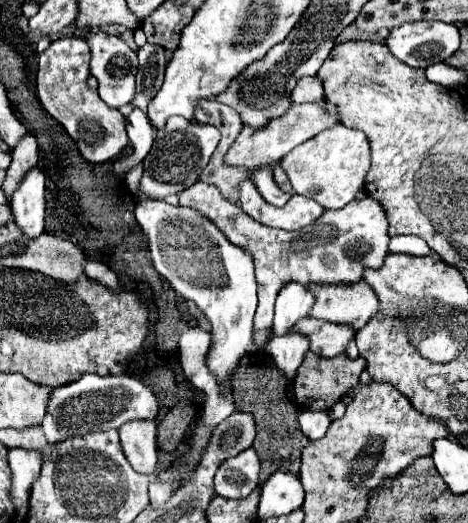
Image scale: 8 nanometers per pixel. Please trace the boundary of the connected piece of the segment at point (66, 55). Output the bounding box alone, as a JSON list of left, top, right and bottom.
[37,36,131,162]

